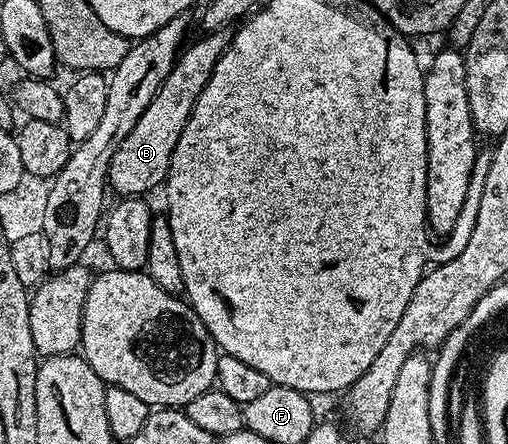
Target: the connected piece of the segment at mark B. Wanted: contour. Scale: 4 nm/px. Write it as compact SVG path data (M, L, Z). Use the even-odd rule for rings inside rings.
M226 28L204 32L200 41L192 40L180 52L175 66L169 71L169 75L165 75L165 83L161 83L153 103L149 103L149 107L145 107L141 114L141 119L137 119L137 127L133 127L133 131L129 131L125 139L121 139L121 147L113 151L107 183L112 190L119 192L120 198L143 197L150 189L155 189L158 185L160 188L166 182L171 173L171 160L177 139L181 139L181 131L185 131L193 107L201 91L205 91L205 83L209 83L221 55L232 39L232 34L227 32Z

